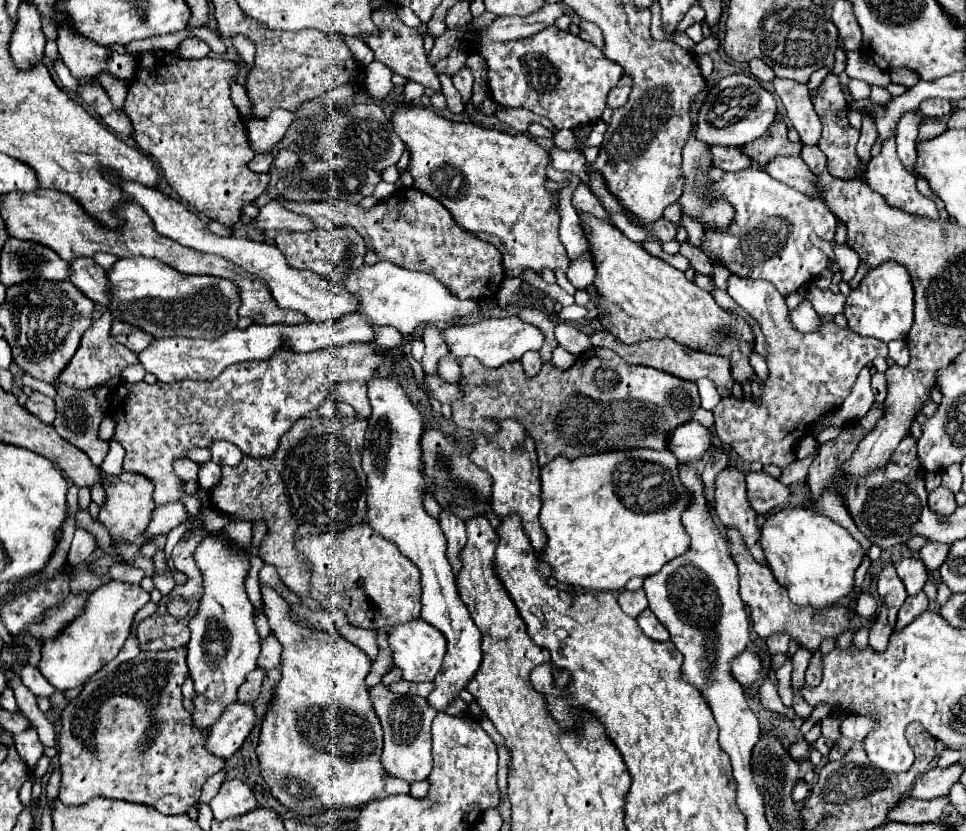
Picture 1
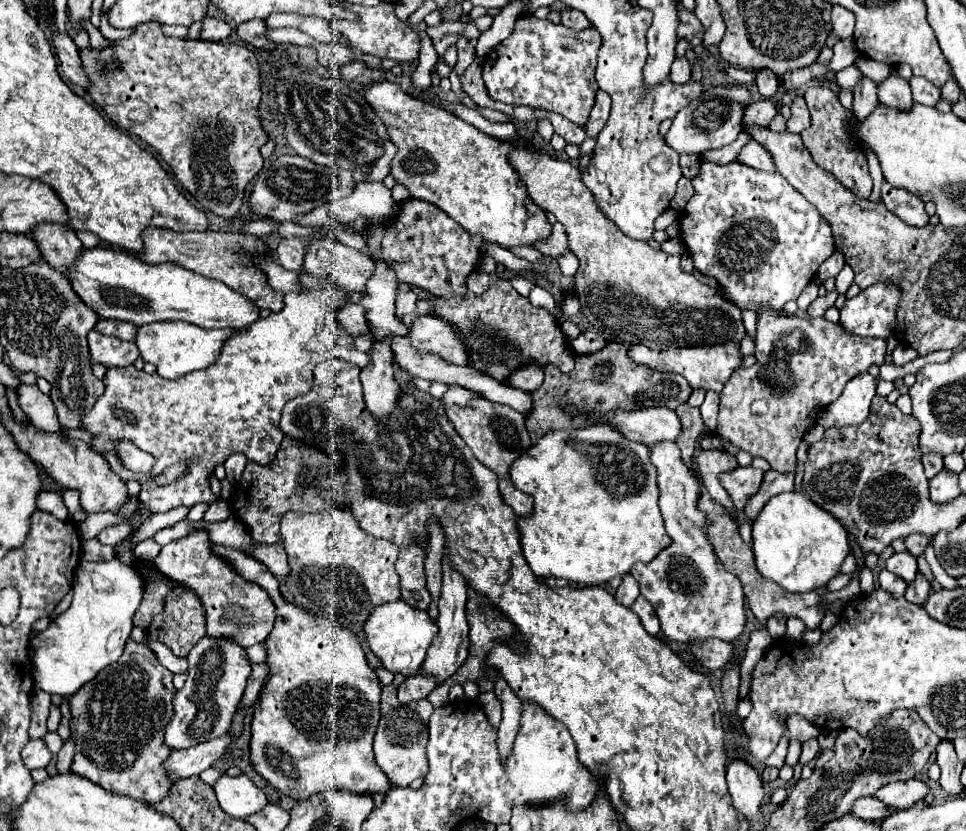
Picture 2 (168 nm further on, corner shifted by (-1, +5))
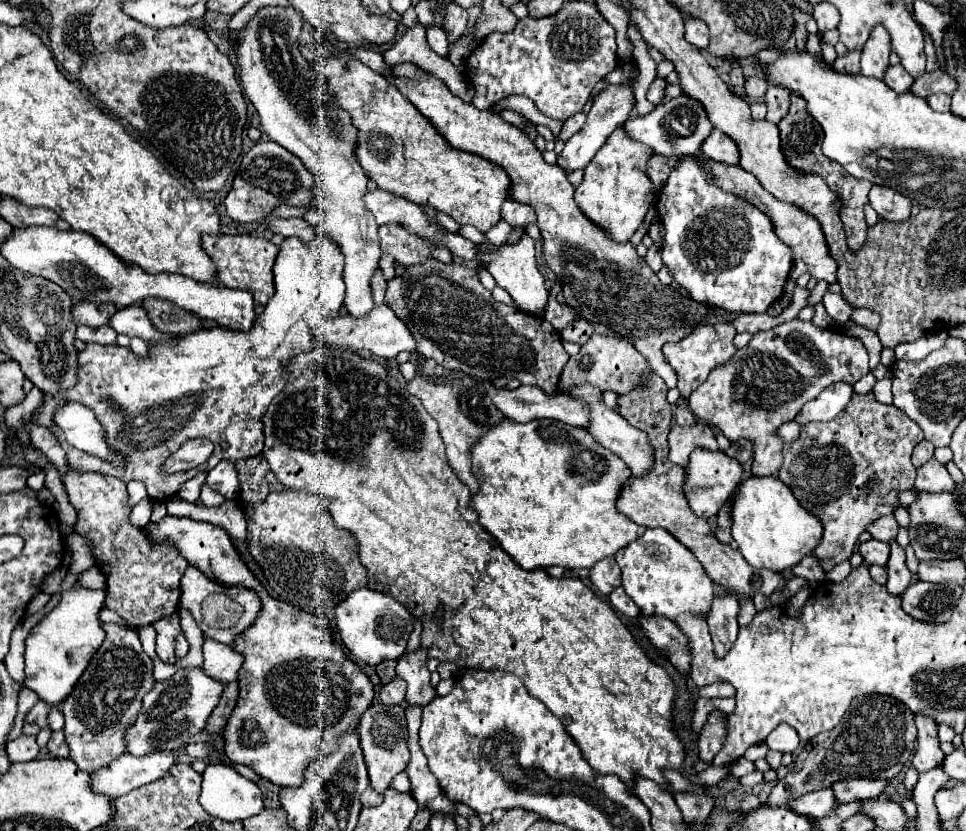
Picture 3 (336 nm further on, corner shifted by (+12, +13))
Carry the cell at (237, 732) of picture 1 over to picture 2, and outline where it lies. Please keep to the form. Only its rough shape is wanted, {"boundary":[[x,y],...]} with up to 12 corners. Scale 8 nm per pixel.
{"boundary":[[232,735],[172,751],[172,779],[200,775],[228,751]]}

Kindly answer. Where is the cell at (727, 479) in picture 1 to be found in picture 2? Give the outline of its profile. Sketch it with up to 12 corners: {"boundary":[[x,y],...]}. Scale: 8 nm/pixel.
{"boundary":[[730,451],[698,455],[700,479],[710,497],[736,519],[736,507],[720,485],[720,473],[740,467]]}

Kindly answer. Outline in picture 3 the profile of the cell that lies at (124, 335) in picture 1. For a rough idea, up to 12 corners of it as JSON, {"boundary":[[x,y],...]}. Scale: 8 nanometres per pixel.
{"boundary":[[77,301],[71,317],[77,325],[101,327],[117,311],[111,303]]}

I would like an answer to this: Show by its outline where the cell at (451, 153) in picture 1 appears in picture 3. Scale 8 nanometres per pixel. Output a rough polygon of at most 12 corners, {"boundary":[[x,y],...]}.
{"boundary":[[349,51],[313,67],[379,189],[481,233],[511,181]]}

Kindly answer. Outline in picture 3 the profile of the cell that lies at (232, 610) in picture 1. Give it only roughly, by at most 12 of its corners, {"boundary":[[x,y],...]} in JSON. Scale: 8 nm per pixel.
{"boundary":[[203,669],[159,681],[143,699],[127,753],[185,747],[223,683]]}

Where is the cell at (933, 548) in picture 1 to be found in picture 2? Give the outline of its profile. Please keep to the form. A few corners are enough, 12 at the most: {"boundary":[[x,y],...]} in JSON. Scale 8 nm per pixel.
{"boundary":[[924,535],[906,537],[908,553],[914,557],[924,555],[926,547],[932,543]]}

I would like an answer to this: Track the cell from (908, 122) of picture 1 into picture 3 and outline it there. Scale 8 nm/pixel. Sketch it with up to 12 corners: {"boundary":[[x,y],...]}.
{"boundary":[[875,25],[863,47],[861,73],[881,79],[889,65],[889,33]]}

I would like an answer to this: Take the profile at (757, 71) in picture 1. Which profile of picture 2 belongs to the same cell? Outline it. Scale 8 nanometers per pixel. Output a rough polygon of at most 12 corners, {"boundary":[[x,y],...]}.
{"boundary":[[770,69],[756,71],[756,87],[768,99],[778,91],[778,77]]}

